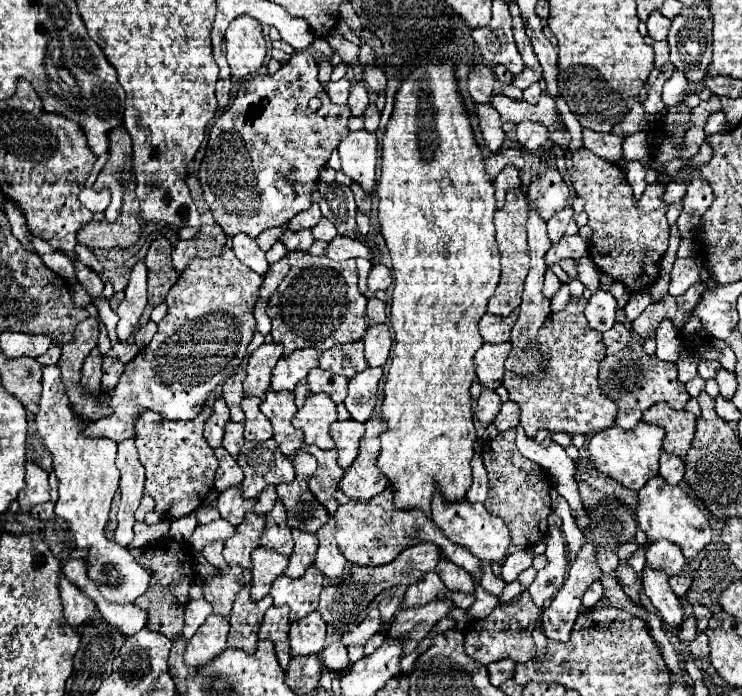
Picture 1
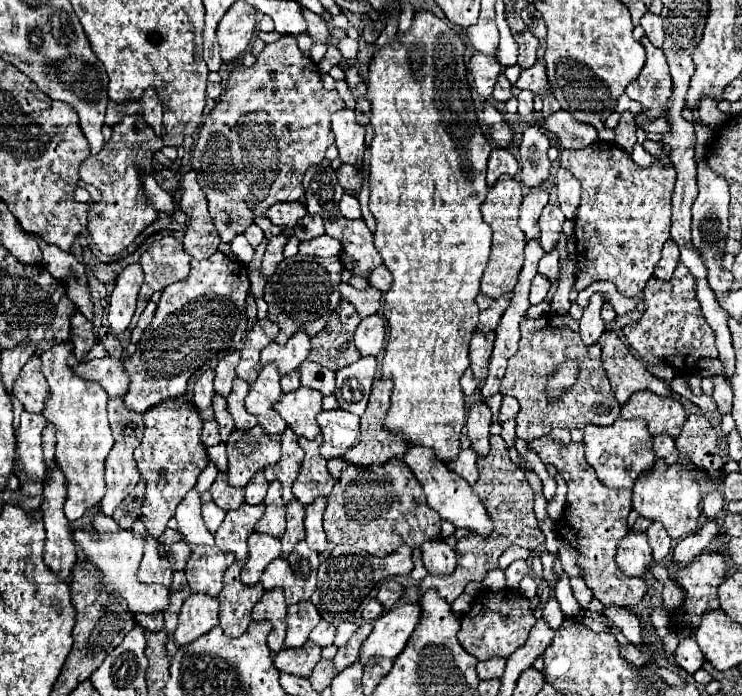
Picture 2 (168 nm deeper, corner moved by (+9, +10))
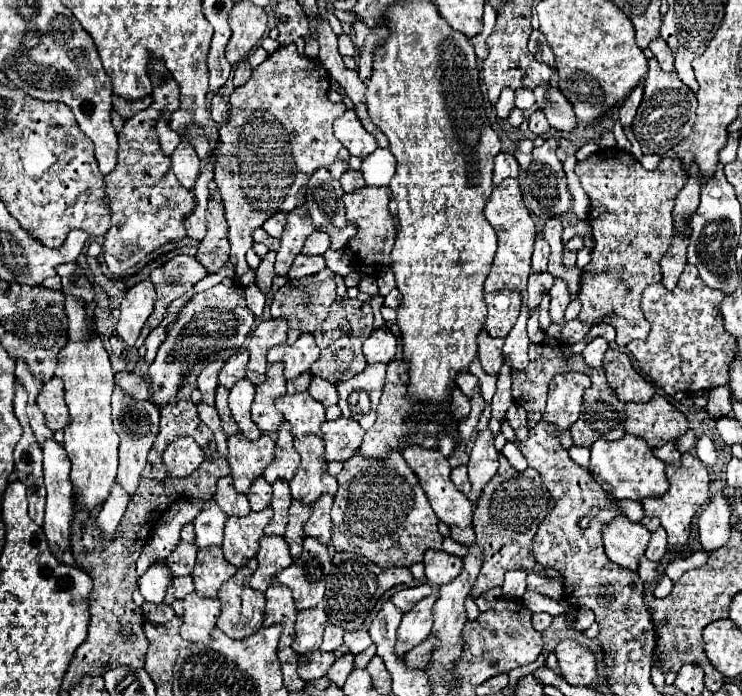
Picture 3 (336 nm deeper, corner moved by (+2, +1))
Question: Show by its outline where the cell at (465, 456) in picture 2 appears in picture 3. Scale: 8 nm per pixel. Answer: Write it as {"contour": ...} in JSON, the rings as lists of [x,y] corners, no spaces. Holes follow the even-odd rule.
{"contour":[[[462,465],[462,467],[452,469],[450,479],[452,479],[452,483],[456,485],[456,489],[458,489],[458,491],[462,491],[462,493],[468,493],[468,491],[470,491],[470,481],[468,481],[466,467],[464,467],[464,465]]]}

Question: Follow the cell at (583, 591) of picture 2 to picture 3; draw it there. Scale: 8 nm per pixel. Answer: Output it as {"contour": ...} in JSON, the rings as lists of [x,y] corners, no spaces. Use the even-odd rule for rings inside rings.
{"contour":[[[580,609],[578,611],[578,619],[576,619],[576,631],[586,631],[590,625],[594,623],[594,615],[588,609]]]}

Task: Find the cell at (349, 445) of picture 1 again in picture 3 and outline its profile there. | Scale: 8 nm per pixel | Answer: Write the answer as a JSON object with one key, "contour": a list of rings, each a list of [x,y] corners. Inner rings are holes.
{"contour":[[[338,417],[336,421],[326,421],[322,425],[324,439],[324,459],[326,461],[346,461],[362,445],[364,431],[354,419]]]}

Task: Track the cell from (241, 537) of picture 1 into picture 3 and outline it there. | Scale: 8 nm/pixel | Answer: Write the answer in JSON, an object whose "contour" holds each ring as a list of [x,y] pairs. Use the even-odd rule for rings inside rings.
{"contour":[[[272,509],[250,511],[246,517],[230,517],[224,525],[224,557],[234,565],[240,567],[248,559],[256,557],[258,541],[264,535],[264,527],[272,517]]]}

